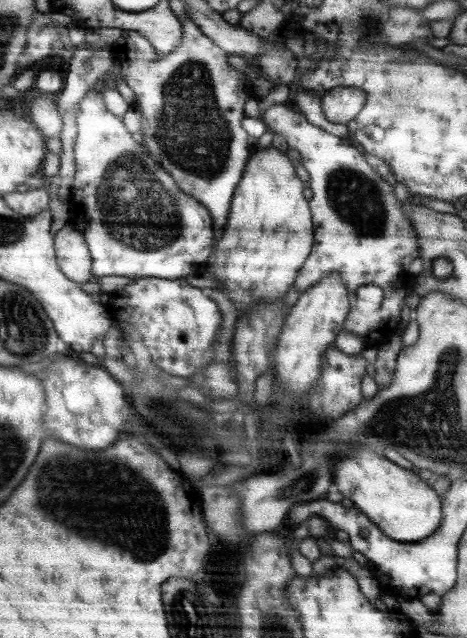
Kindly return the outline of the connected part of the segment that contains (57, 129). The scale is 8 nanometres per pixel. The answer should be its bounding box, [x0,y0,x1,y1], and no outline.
[30,93,65,138]

